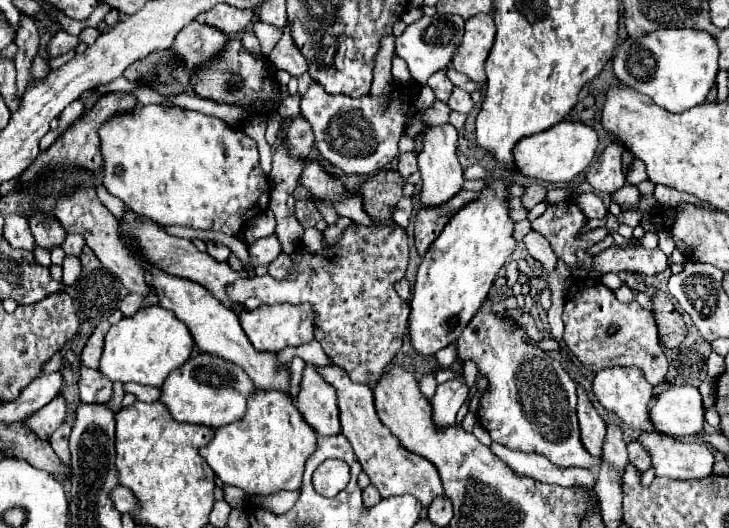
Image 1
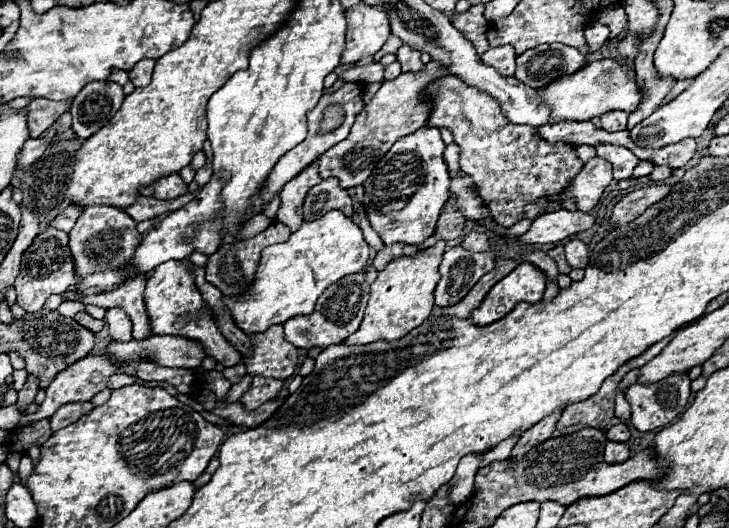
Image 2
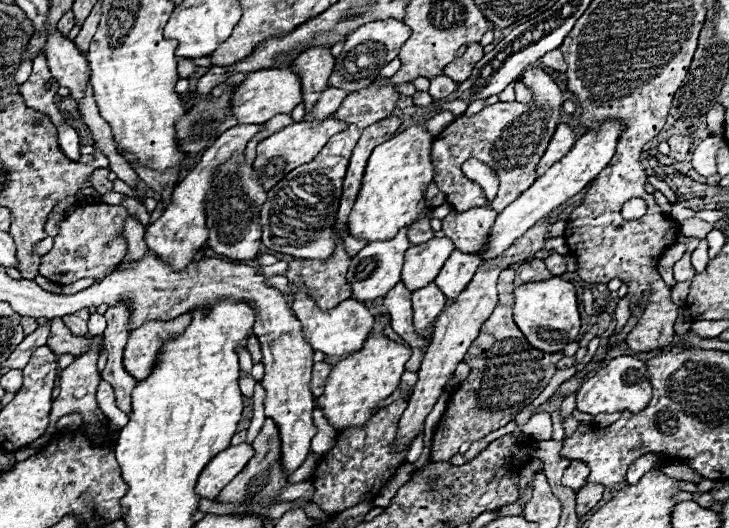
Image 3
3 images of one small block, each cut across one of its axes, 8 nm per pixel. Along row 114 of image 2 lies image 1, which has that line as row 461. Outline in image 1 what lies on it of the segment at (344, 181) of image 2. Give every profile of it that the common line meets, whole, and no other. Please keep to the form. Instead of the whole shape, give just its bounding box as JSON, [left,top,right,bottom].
[318,366,444,506]

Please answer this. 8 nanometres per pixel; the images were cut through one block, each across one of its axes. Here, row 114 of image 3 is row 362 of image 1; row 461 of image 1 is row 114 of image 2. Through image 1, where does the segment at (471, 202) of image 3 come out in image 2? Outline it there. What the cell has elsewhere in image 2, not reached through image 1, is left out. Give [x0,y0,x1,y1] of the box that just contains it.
[538,58,640,124]

